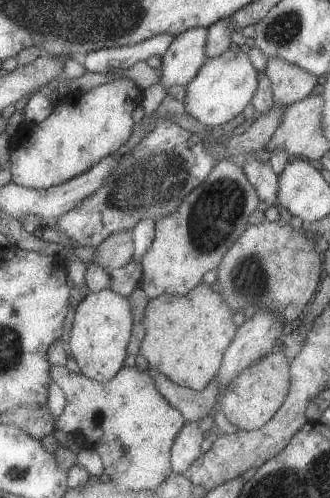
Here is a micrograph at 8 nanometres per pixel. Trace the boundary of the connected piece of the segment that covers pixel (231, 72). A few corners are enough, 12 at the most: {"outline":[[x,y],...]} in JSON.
{"outline":[[238,49],[204,61],[184,86],[204,127],[243,112],[258,72]]}

